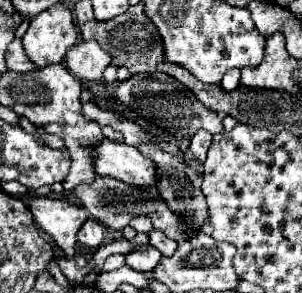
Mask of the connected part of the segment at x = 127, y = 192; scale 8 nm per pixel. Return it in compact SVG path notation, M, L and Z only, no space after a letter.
M96 176L94 182L90 182L90 184L78 184L74 188L74 194L80 200L80 204L90 212L90 218L100 222L106 228L122 230L130 224L130 218L150 216L156 230L164 232L168 238L180 240L180 228L184 228L184 224L180 224L178 216L170 216L168 206L164 206L164 200L160 200L160 194L156 192L154 186L136 188L132 184L124 184L124 182L110 178L110 176Z

